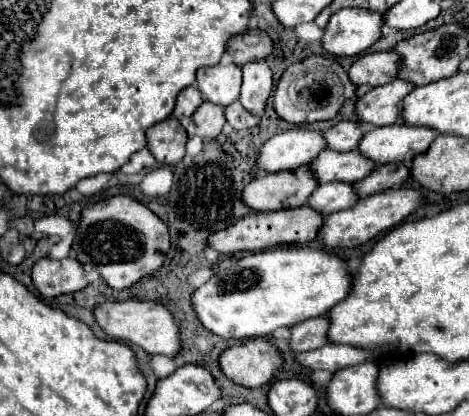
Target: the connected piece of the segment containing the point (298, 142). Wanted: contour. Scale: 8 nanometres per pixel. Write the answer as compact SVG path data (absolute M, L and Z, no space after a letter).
M290 128L270 138L258 156L262 172L294 170L302 164L310 164L326 148L324 134L308 128Z

